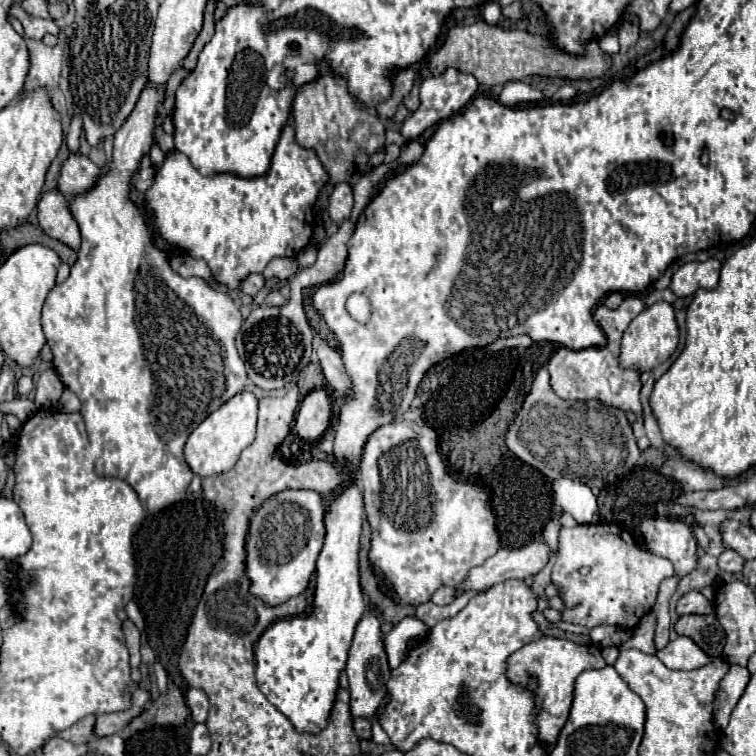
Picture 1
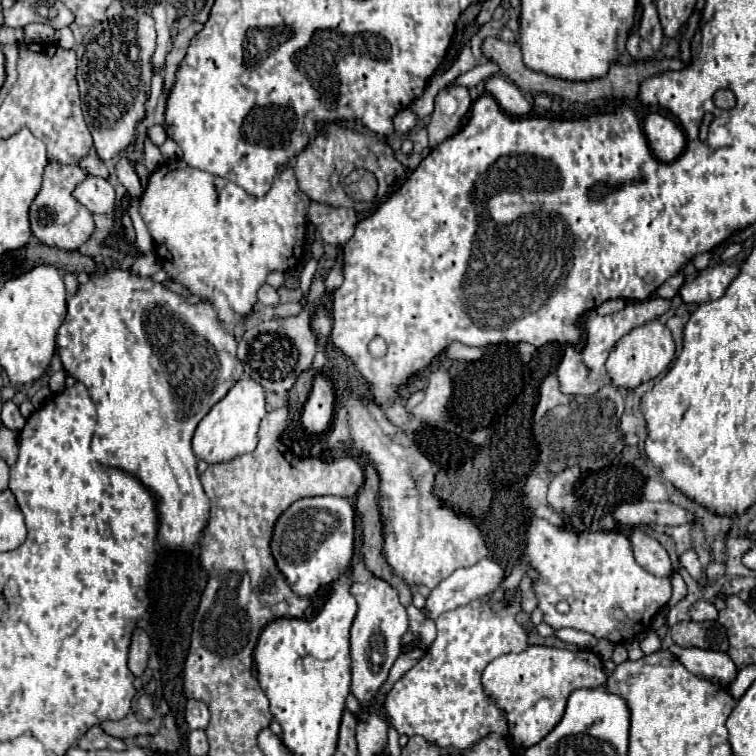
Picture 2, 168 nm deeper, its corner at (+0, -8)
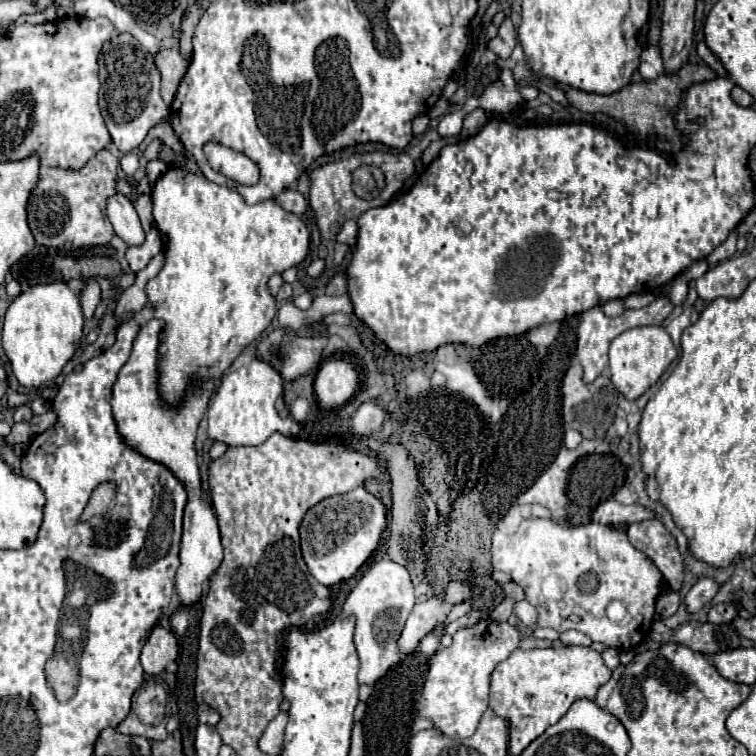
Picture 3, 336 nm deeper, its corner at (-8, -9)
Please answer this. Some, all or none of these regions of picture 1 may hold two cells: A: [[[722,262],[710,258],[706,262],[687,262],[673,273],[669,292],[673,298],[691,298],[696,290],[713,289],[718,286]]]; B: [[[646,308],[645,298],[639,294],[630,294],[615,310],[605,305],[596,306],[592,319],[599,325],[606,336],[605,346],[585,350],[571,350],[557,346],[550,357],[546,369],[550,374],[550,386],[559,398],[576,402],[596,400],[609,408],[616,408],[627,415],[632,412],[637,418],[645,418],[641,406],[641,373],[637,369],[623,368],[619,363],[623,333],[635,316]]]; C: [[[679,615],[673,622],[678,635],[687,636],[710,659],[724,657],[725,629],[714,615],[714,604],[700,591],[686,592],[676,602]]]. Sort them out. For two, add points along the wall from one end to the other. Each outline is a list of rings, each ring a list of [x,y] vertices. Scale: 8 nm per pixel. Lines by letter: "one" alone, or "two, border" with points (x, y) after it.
A: one
B: one
C: two, border (713, 613), (683, 614), (679, 617)

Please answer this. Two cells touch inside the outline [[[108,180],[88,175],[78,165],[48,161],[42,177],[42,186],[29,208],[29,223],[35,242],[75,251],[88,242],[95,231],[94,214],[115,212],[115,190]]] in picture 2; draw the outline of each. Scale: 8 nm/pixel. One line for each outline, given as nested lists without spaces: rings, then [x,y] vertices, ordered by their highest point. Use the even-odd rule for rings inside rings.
[[[48,161],[42,177],[42,186],[29,208],[29,223],[35,242],[75,251],[88,242],[95,231],[93,214],[74,198],[73,190],[88,177],[87,170],[78,165],[65,165]]]
[[[88,175],[73,190],[74,198],[94,214],[112,214],[115,212],[115,190],[108,180]]]

